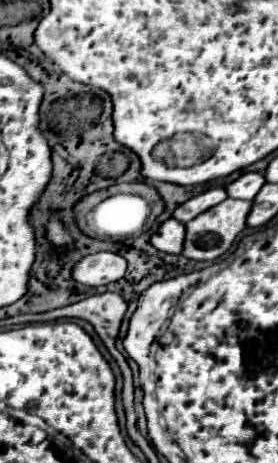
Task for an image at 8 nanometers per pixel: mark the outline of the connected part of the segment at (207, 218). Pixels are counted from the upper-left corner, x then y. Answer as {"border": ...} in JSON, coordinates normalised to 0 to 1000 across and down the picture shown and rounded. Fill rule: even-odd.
{"border":[[[820,425],[813,434],[734,456],[705,473],[676,477],[669,482],[669,525],[662,525],[655,551],[698,564],[770,564],[791,551],[806,551],[835,533],[849,508],[885,490],[885,469],[899,460],[899,447],[906,447],[906,434],[863,434],[863,430]]]}

